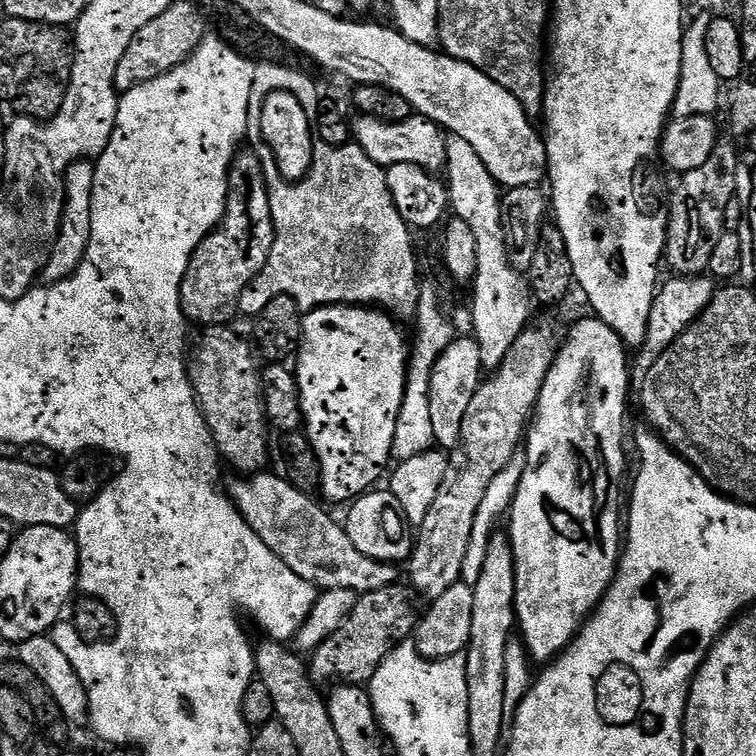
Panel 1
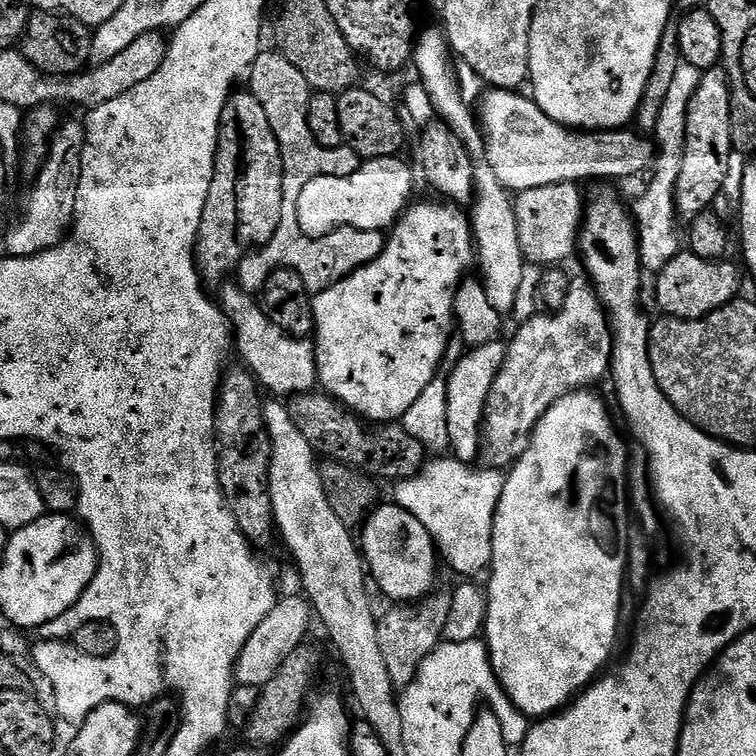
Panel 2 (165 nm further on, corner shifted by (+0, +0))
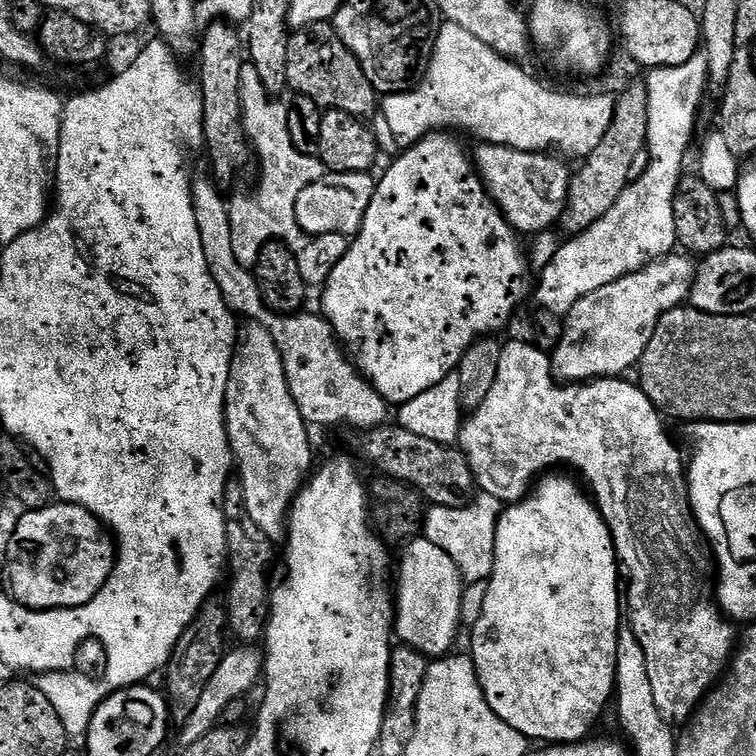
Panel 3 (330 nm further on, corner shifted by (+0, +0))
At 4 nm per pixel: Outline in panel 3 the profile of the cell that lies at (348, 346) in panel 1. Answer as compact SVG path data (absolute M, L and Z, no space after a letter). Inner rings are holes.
M447 131L432 132L410 148L403 149L400 157L384 172L384 177L376 180L376 193L370 198L366 218L355 236L351 237L346 254L338 266L328 275L322 286L324 309L322 315L336 331L337 337L346 349L347 355L354 361L356 368L382 394L389 405L399 406L418 398L430 386L442 382L442 378L453 375L460 364L460 358L475 340L491 337L499 328L508 324L508 319L516 312L516 307L524 300L524 291L528 288L528 264L524 261L524 252L520 249L518 234L508 224L508 219L500 213L500 208L492 200L492 195L480 181L473 157L458 141L455 135Z

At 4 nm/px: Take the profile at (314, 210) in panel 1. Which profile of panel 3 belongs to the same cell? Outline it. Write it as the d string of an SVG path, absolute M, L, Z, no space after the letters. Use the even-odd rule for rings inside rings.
M251 62L242 66L240 75L240 113L244 115L244 133L248 135L251 147L260 155L260 185L253 192L240 192L228 200L230 214L230 238L234 242L234 258L243 268L255 269L258 254L269 240L282 240L298 258L298 270L310 286L323 286L328 275L342 262L350 243L342 234L322 234L311 236L298 226L298 195L308 185L326 174L324 164L317 155L301 153L290 136L288 104L280 98L273 98L262 86L258 70Z

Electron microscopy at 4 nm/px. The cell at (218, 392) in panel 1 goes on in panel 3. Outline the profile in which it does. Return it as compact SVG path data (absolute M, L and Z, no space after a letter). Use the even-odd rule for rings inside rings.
M229 483L224 489L222 507L228 539L226 564L229 569L232 567L232 581L228 584L228 600L226 599L226 624L230 632L240 639L237 641L256 642L263 637L264 625L270 611L268 567L272 564L274 540L260 529L258 522L254 522L248 516L239 483Z

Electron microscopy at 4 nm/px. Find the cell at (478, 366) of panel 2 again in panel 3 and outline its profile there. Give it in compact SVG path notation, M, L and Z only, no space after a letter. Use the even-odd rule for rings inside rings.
M527 339L524 340L512 340L509 344L505 343L501 347L500 357L498 358L498 376L494 378L494 386L490 386L490 392L486 394L486 400L469 415L472 417L469 420L467 417L463 421L458 447L463 452L464 457L468 459L475 487L483 495L493 496L502 502L523 500L533 485L537 483L538 477L547 473L549 469L559 469L556 468L559 464L569 464L573 468L573 470L571 469L573 473L580 472L581 477L579 476L579 479L586 485L591 499L600 510L600 515L604 517L616 547L616 559L622 569L623 579L626 581L626 612L627 615L628 612L632 615L630 627L644 651L646 670L650 678L650 690L654 694L654 706L658 706L658 714L664 719L665 724L669 726L687 725L692 718L692 713L696 711L713 685L721 679L722 673L733 655L734 640L732 644L733 625L729 623L724 613L718 610L717 601L714 599L714 560L710 555L709 545L700 531L700 524L696 521L696 515L692 512L692 503L688 500L685 457L683 455L680 457L675 442L668 437L668 432L664 429L665 417L660 409L653 406L648 395L633 381L631 384L628 378L601 378L587 382L558 382L556 377L552 375L552 361L549 353L545 349L537 348Z

